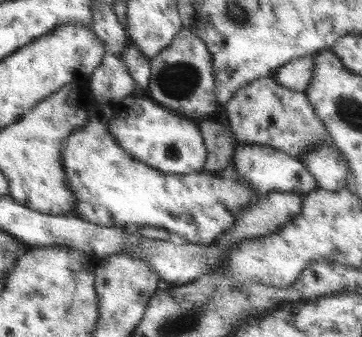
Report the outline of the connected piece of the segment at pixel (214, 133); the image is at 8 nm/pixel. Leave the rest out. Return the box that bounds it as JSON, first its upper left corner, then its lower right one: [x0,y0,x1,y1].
[198,119,238,175]

